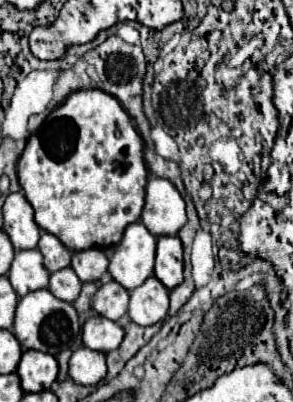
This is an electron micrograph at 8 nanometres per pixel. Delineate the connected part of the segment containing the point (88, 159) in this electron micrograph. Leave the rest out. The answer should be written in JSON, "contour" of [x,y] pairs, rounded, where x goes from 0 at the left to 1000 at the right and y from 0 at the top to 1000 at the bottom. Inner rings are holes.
{"contour":[[[348,221],[253,226],[96,346],[61,400],[61,445],[89,495],[123,525],[123,555],[150,575],[191,585],[239,624],[287,624],[314,614],[375,619],[410,604],[423,570],[444,555],[478,550],[505,450],[491,351],[464,326],[451,291],[423,276],[396,241]]]}

